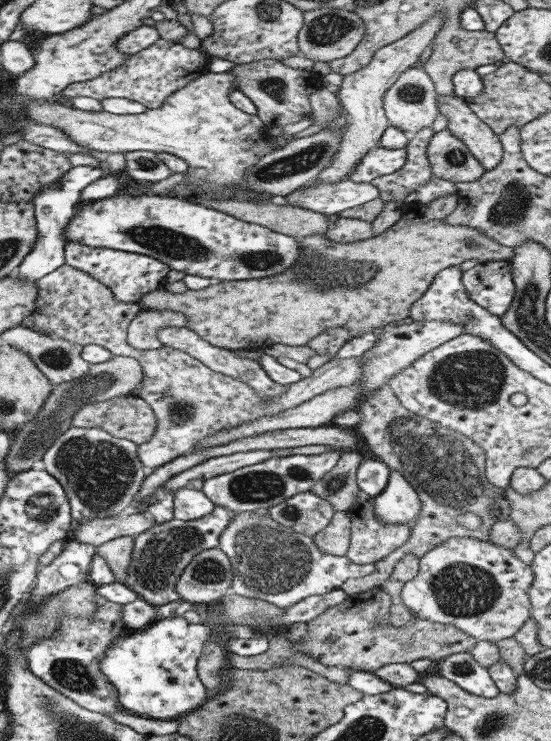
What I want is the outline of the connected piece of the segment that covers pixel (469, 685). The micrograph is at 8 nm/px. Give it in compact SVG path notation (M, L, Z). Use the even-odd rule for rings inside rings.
M469 652L446 656L439 663L440 674L454 681L466 692L484 698L493 698L498 695L499 688L495 685L488 669L480 666Z

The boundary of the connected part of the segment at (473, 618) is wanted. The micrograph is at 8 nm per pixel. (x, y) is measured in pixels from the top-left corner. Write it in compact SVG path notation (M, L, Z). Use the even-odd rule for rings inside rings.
M452 537L445 540L442 544L435 546L419 558L420 566L417 576L402 586L402 603L406 606L406 609L410 610L415 616L439 624L452 624L455 628L472 636L477 642L489 641L492 643L496 643L504 638L514 637L516 632L518 632L531 617L532 606L530 597L528 597L528 590L530 590L530 586L532 586L532 582L534 581L534 572L532 571L531 565L524 564L524 562L519 560L513 549L505 549L504 547L492 544L490 541L482 541L472 537Z

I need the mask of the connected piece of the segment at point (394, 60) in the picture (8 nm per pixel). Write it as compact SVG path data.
M439 10L432 18L403 36L382 48L379 48L372 60L364 65L359 71L344 75L340 87L335 92L344 108L344 115L347 117L348 128L343 133L340 148L332 160L332 164L320 171L312 183L337 182L349 178L349 174L356 168L356 165L364 159L364 155L377 148L376 143L381 140L383 133L389 128L388 118L383 108L384 94L396 83L398 77L413 65L419 64L419 56L424 52L426 46L435 39L435 34L440 30L445 14Z

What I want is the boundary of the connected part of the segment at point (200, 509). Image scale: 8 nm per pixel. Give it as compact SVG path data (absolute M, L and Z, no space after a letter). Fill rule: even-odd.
M186 486L174 493L173 516L178 520L196 520L210 514L215 504L201 491Z

